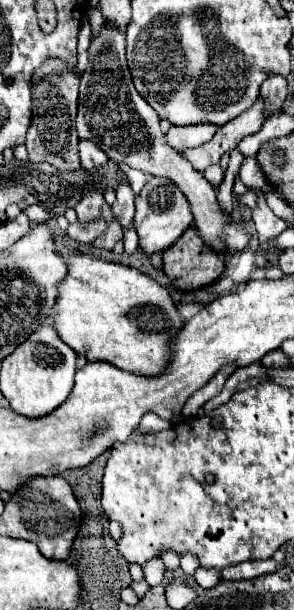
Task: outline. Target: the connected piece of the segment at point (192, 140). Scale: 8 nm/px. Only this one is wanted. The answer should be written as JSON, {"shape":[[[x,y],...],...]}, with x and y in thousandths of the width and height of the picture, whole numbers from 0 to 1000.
{"shape":[[[643,205],[643,208],[582,208],[561,221],[561,231],[575,241],[588,241],[602,251],[643,244],[643,241],[677,241],[704,234],[731,221],[738,208],[731,205]]]}

